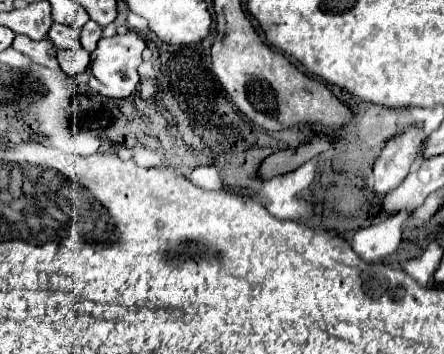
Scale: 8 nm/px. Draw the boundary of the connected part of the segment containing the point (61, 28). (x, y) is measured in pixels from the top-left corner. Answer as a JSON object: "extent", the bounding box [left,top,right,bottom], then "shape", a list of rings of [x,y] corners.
{"extent":[48,23,80,49],"shape":[[[54,23],[50,27],[48,37],[56,49],[78,49],[80,47],[80,33],[68,25]]]}

